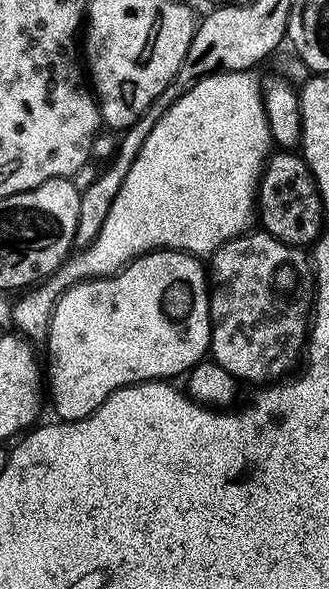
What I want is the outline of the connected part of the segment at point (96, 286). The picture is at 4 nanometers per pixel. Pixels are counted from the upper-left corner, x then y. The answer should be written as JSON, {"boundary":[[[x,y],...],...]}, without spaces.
{"boundary":[[[154,249],[151,253],[145,253],[129,262],[125,268],[114,273],[111,277],[95,277],[92,281],[81,281],[78,285],[72,285],[57,299],[53,307],[53,318],[49,324],[47,342],[49,341],[49,377],[47,373],[47,389],[49,385],[49,397],[53,400],[53,409],[58,413],[61,421],[78,421],[89,417],[100,405],[110,400],[112,393],[120,394],[128,385],[142,385],[145,381],[169,381],[188,374],[194,365],[200,365],[203,358],[210,352],[209,338],[211,326],[209,324],[209,282],[207,269],[201,265],[196,256],[191,253],[183,253],[180,249]]]}

